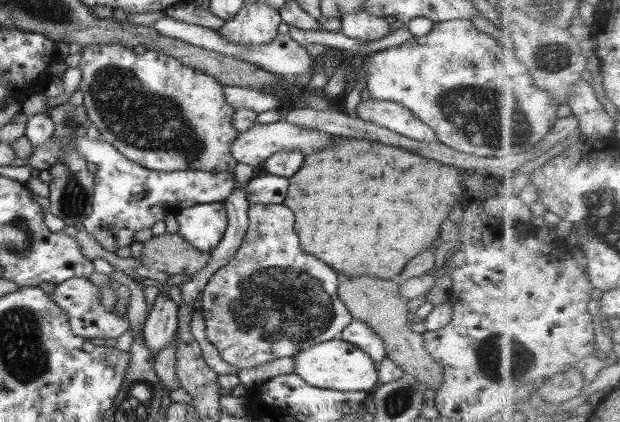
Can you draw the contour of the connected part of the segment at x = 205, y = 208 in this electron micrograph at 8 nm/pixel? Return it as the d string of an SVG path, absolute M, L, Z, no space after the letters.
M221 202L196 204L193 207L181 209L176 218L179 224L177 234L191 243L195 250L203 251L203 253L210 253L211 250L217 247L228 227L226 210Z

